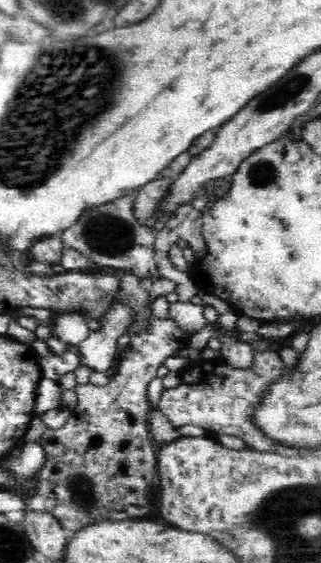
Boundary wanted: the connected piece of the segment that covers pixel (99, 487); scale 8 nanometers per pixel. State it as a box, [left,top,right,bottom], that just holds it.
[37,315,191,532]

